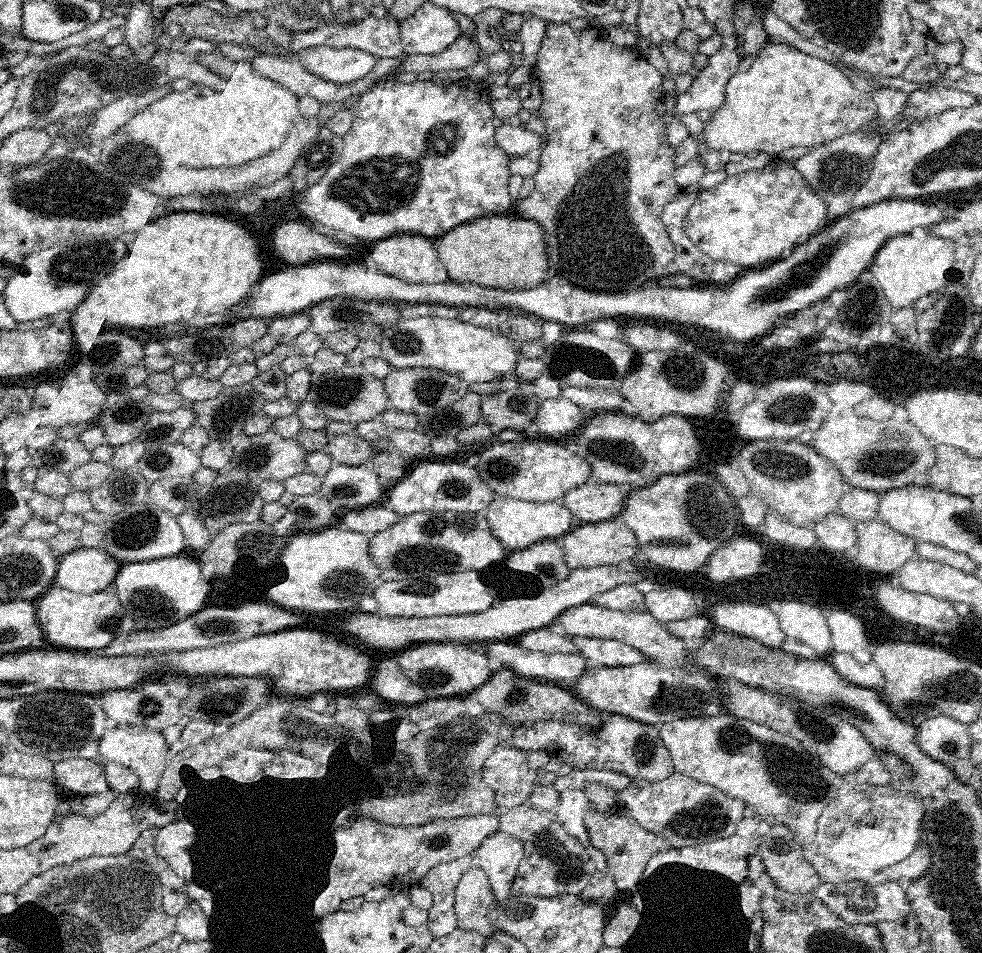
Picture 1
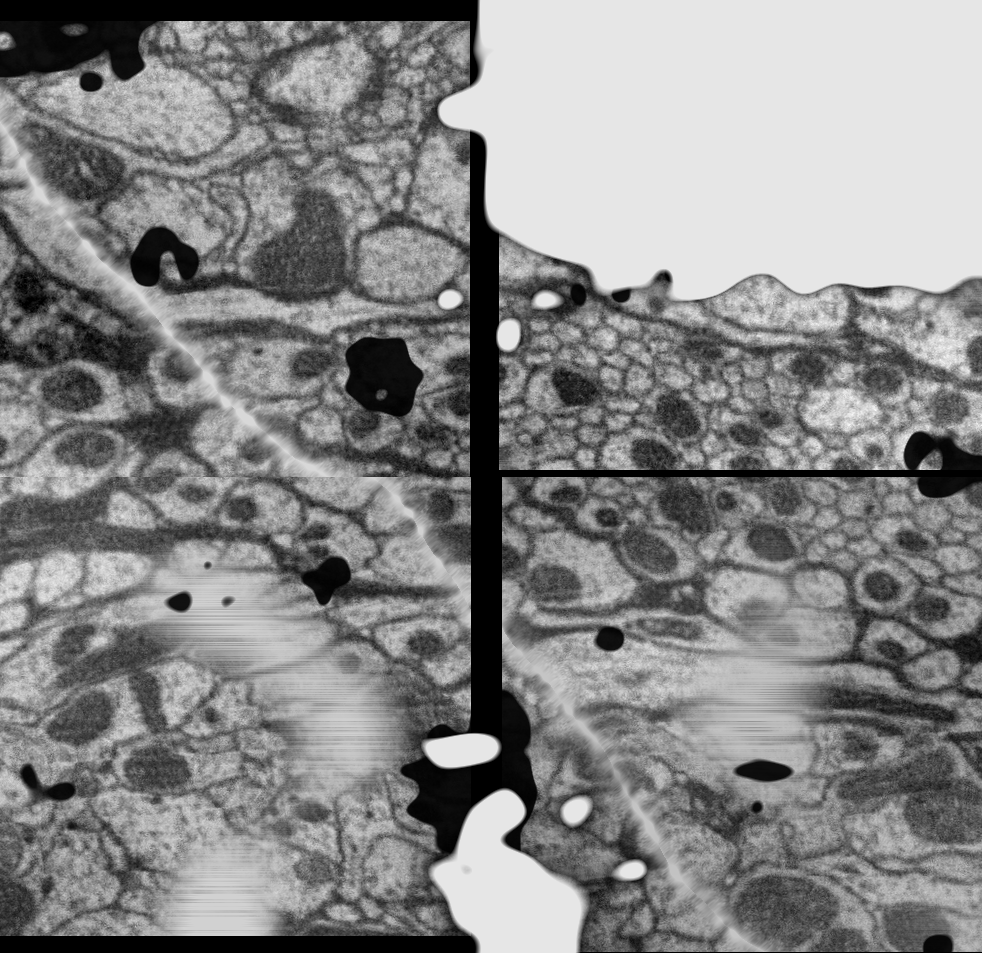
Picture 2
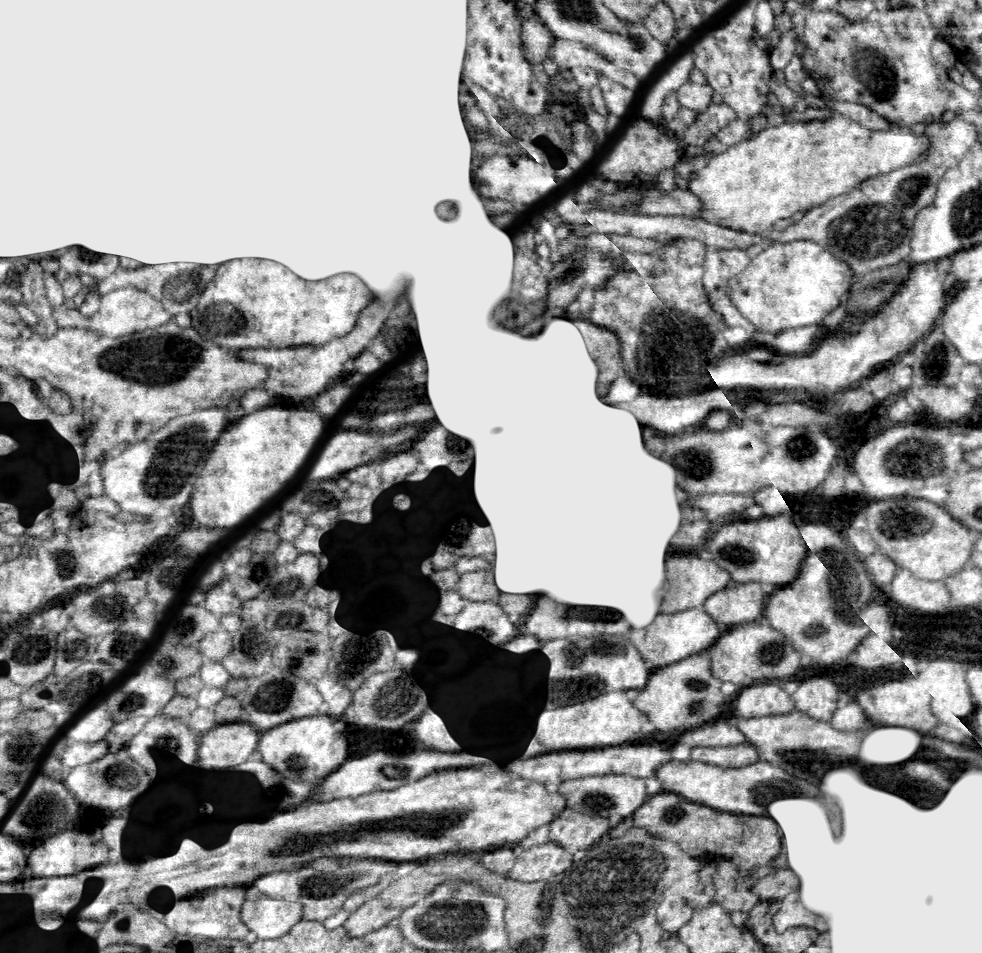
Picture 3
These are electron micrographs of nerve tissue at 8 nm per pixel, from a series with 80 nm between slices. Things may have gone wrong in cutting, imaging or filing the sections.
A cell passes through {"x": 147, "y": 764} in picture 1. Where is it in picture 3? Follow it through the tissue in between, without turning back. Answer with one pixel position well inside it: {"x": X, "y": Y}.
{"x": 268, "y": 918}

